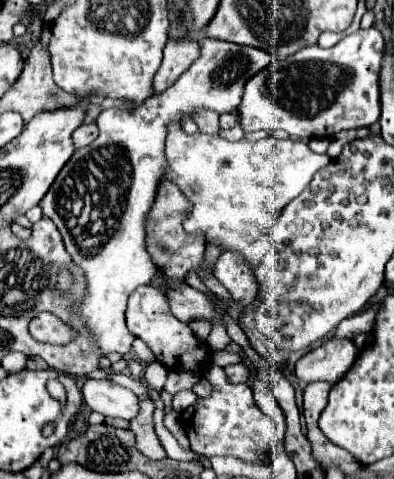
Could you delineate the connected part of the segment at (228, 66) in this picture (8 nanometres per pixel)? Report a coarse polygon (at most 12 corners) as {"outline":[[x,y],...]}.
{"outline":[[208,38],[170,88],[104,110],[42,198],[88,278],[74,310],[130,352],[126,300],[158,266],[166,126],[240,106],[270,64]]}

